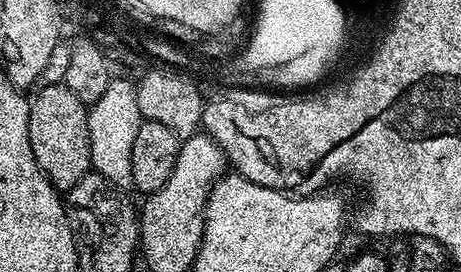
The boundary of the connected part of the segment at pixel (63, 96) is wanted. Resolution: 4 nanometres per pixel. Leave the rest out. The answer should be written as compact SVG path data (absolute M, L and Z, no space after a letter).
M64 83L42 85L38 95L30 104L28 119L28 137L32 146L33 157L37 165L45 171L45 175L59 192L69 192L84 175L91 172L90 136L88 135L88 107Z

